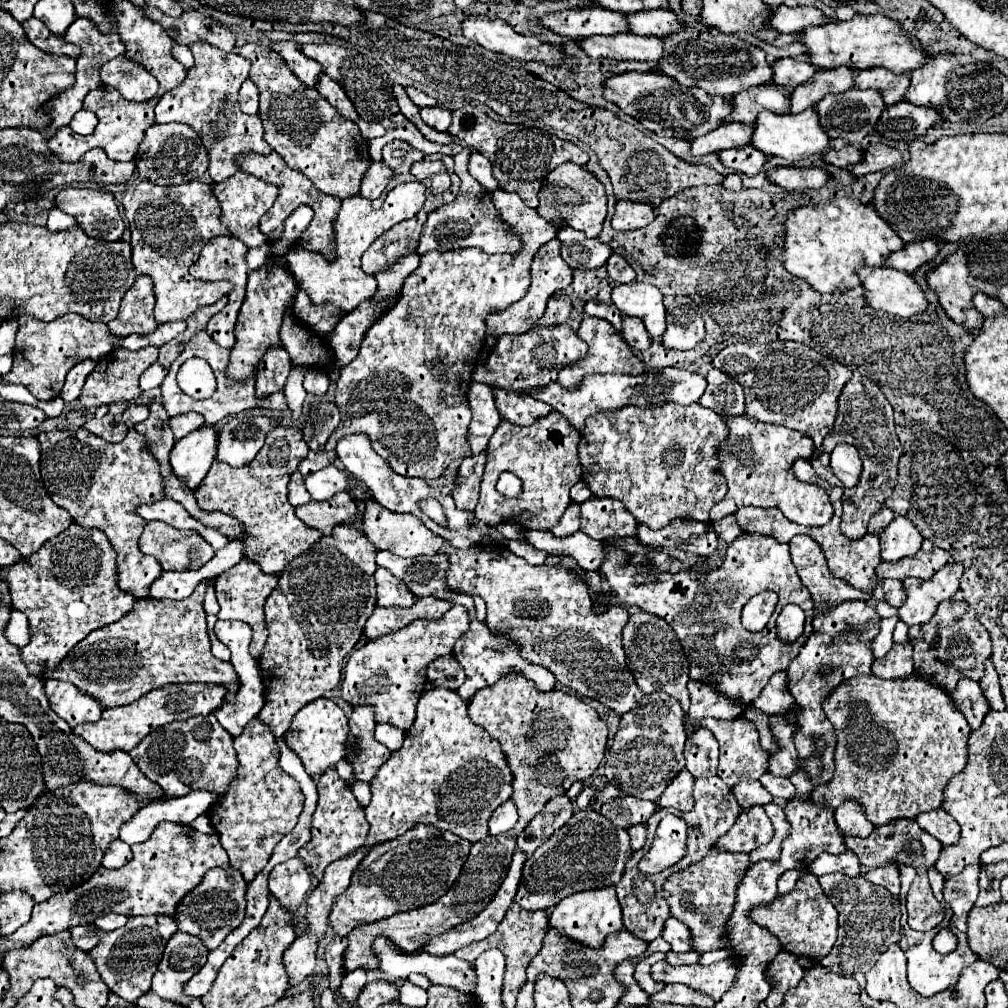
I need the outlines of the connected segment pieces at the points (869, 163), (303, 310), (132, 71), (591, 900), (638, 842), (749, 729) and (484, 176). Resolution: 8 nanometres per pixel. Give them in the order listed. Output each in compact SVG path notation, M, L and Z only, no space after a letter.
M874 144L864 152L864 160L858 162L856 166L852 166L850 172L854 176L864 176L868 172L878 172L878 170L902 166L902 162L904 162L902 154L896 148L884 146L884 144Z
M304 290L300 294L296 294L296 304L292 310L294 310L296 318L300 318L310 328L314 328L316 332L322 332L322 334L330 334L334 330L334 326L340 322L340 318L344 316L336 306L332 306L328 302L324 302L324 306L314 304L310 300L310 296L304 294Z
M118 56L112 62L106 62L100 68L100 76L104 84L120 90L120 94L126 100L146 102L154 98L158 92L158 82L152 80L142 66L126 60L124 56Z
M614 888L586 890L586 892L580 892L580 894L566 896L552 910L550 926L572 942L584 944L584 946L594 948L594 950L602 948L604 938L622 928L622 914L620 914L620 904L618 904Z
M636 824L632 828L628 828L628 834L632 838L632 850L640 850L646 844L646 826L644 824Z
M738 716L734 720L710 720L710 722L698 722L698 728L708 728L714 732L714 736L720 742L720 764L718 764L718 776L728 784L736 786L742 778L754 778L758 780L768 770L768 758L770 754L762 750L758 740L758 730L754 722L748 722L746 718Z
M472 152L472 154L470 154L468 172L470 172L470 176L476 178L488 192L498 190L498 182L492 178L492 166L490 166L490 160L488 160L486 156L482 156L480 152Z

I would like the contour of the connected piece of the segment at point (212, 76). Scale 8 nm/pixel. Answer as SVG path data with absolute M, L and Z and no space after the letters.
M194 42L190 50L196 64L188 70L184 86L164 94L156 106L156 120L160 124L182 122L198 132L208 152L208 174L214 182L222 182L236 172L236 156L244 152L270 154L272 148L262 138L260 116L248 116L238 108L238 90L248 78L250 62L234 52L222 52L208 42Z

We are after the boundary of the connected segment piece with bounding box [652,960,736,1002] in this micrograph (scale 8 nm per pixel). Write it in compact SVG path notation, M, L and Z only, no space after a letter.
M722 960L710 966L670 966L668 962L656 962L652 966L652 978L662 984L686 984L702 994L708 994L716 1002L734 984L736 960Z

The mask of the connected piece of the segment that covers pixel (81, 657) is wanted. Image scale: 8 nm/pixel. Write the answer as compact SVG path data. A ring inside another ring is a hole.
M206 580L200 582L194 594L190 594L184 600L154 600L154 598L136 600L132 610L124 618L88 634L64 656L64 660L54 670L44 670L40 678L42 680L56 678L62 682L70 682L84 694L96 698L100 706L132 704L134 700L142 698L154 688L162 688L166 684L184 684L184 682L210 682L210 684L228 686L226 700L232 702L238 692L238 686L234 686L234 682L238 682L238 674L230 662L218 660L210 652L210 638L206 632L206 612L202 608L204 586Z

